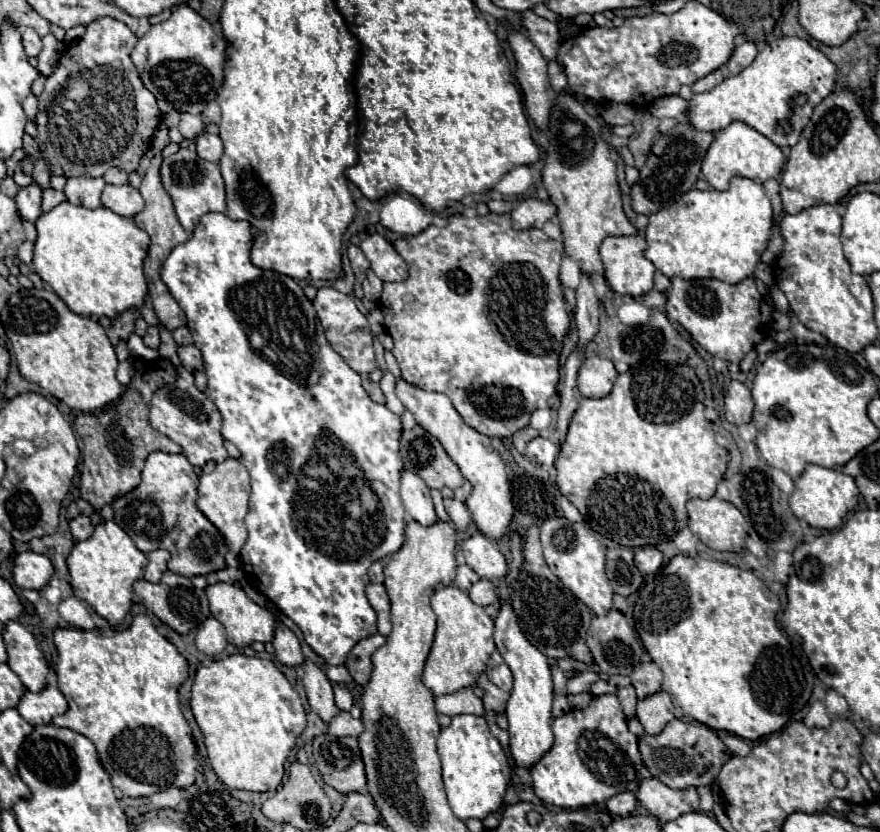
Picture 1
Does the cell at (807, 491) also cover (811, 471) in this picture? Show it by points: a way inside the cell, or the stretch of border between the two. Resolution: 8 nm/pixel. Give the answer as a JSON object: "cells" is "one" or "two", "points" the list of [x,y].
{"cells":"one","points":[[807,481]]}

